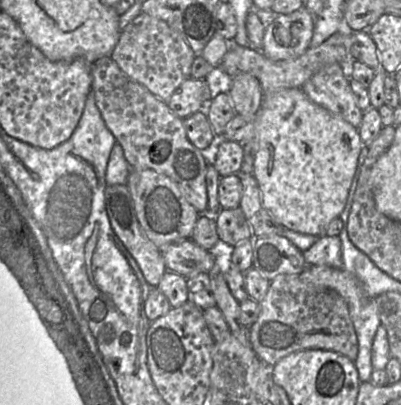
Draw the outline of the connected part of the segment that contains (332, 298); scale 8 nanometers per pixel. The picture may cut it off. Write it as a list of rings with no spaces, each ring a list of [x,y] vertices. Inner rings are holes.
[[[281,274],[270,281],[259,306],[258,318],[249,327],[249,339],[256,355],[267,365],[274,366],[291,353],[311,349],[333,351],[356,360],[358,340],[348,303],[336,291],[303,281],[299,274]]]

